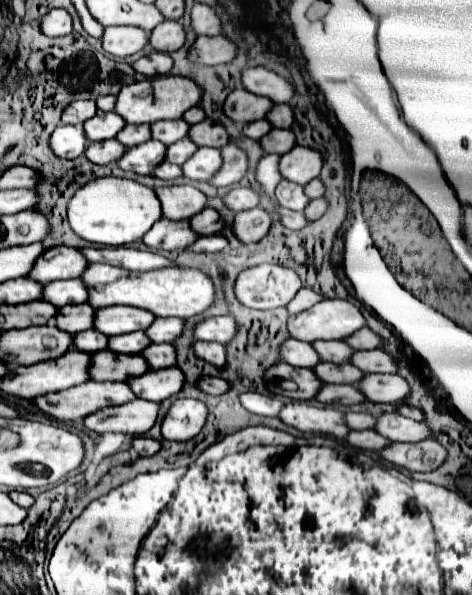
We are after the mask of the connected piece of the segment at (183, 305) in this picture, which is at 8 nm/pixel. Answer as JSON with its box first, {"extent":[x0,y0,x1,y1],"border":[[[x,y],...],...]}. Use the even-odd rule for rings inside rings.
{"extent":[81,263,215,317],"border":[[[91,263],[81,277],[89,289],[89,305],[95,309],[109,305],[131,305],[147,309],[157,317],[193,317],[209,309],[215,301],[215,285],[211,277],[199,269],[165,267],[159,271],[133,273],[105,263]]]}

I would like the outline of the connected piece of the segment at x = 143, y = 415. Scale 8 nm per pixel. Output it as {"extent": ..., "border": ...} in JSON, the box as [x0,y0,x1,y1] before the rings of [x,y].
{"extent":[83,399,159,435],"border":[[[135,399],[135,403],[125,403],[123,407],[105,407],[95,415],[87,417],[83,423],[87,429],[97,433],[121,431],[129,435],[147,433],[159,415],[159,403]]]}

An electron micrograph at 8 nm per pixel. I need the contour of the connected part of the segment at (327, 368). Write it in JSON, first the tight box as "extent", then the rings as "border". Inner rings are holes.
{"extent":[313,363,365,385],"border":[[[321,363],[317,369],[313,369],[321,379],[323,383],[347,383],[347,385],[357,385],[365,373],[361,369],[357,369],[355,365],[351,363],[345,363],[345,365],[335,365],[335,363]]]}

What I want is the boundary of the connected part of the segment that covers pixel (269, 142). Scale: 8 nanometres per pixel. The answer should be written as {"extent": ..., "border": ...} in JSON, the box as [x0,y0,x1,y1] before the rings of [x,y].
{"extent":[263,129,295,153],"border":[[[271,129],[263,139],[263,149],[267,153],[287,153],[295,145],[293,129]]]}

